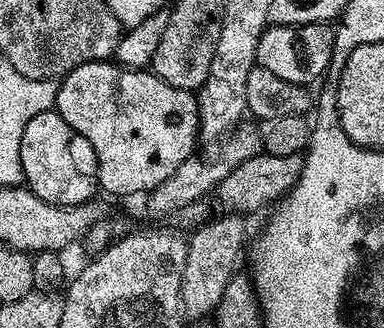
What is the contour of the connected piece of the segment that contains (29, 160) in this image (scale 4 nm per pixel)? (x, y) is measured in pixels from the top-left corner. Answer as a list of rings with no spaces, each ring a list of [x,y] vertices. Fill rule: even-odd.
[[[56,109],[39,112],[39,116],[29,121],[27,128],[23,128],[21,159],[25,173],[24,185],[39,200],[47,204],[67,207],[78,206],[94,197],[94,175],[84,174],[81,171],[81,166],[73,155],[73,142],[75,143],[73,129]]]

